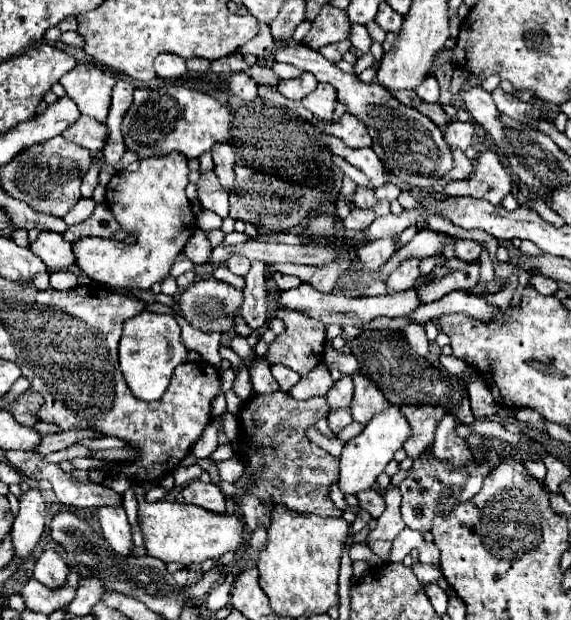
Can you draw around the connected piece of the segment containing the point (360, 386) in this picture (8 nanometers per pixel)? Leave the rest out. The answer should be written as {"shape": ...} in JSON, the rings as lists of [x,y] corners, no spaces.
{"shape":[[[353,374],[353,382],[355,396],[351,402],[351,414],[355,422],[367,424],[375,414],[381,414],[391,406],[387,398],[383,398],[381,390],[375,388],[375,384],[369,382],[369,378],[365,378],[363,374]]]}

